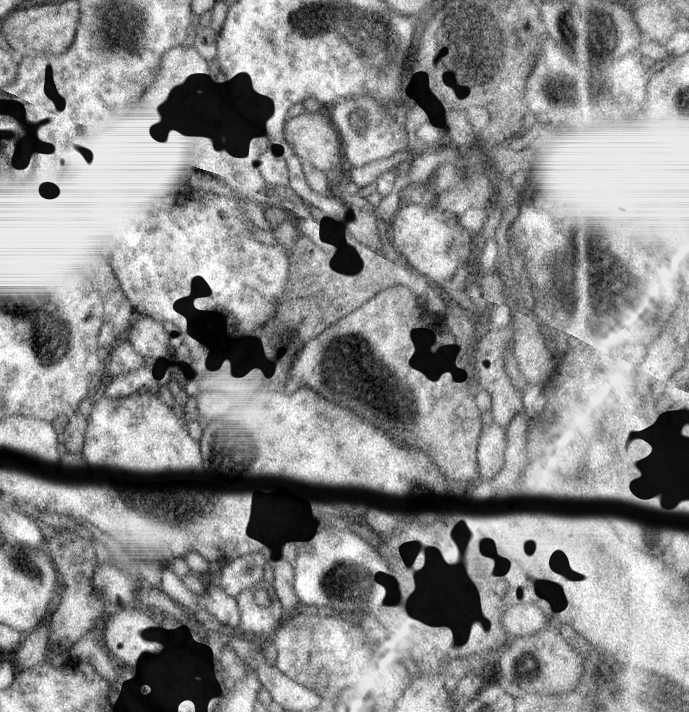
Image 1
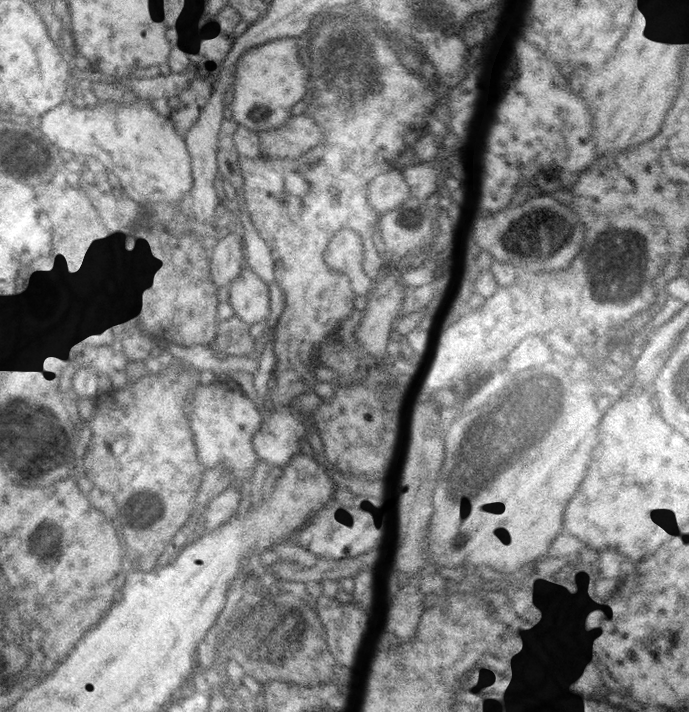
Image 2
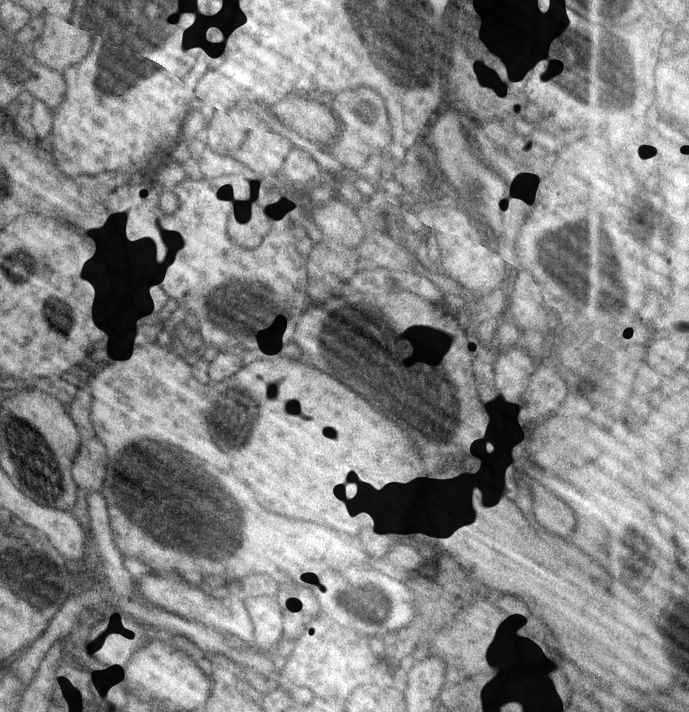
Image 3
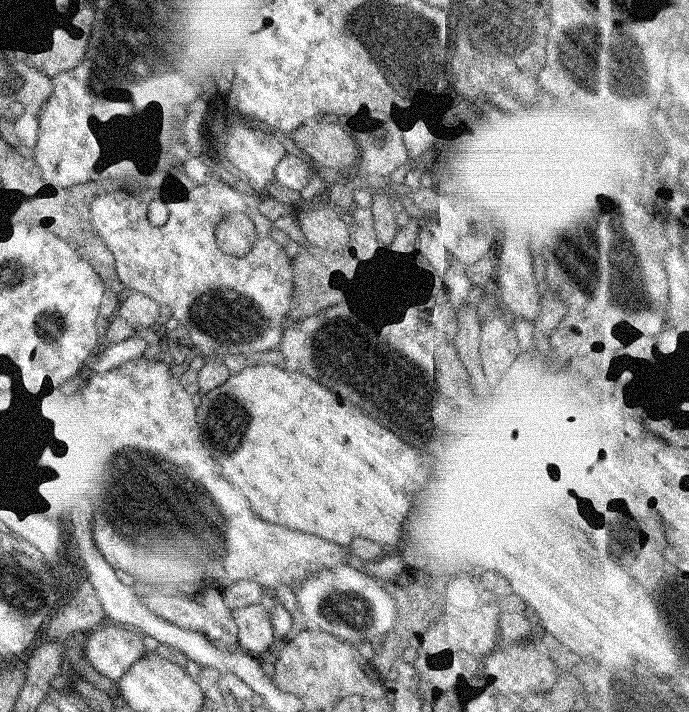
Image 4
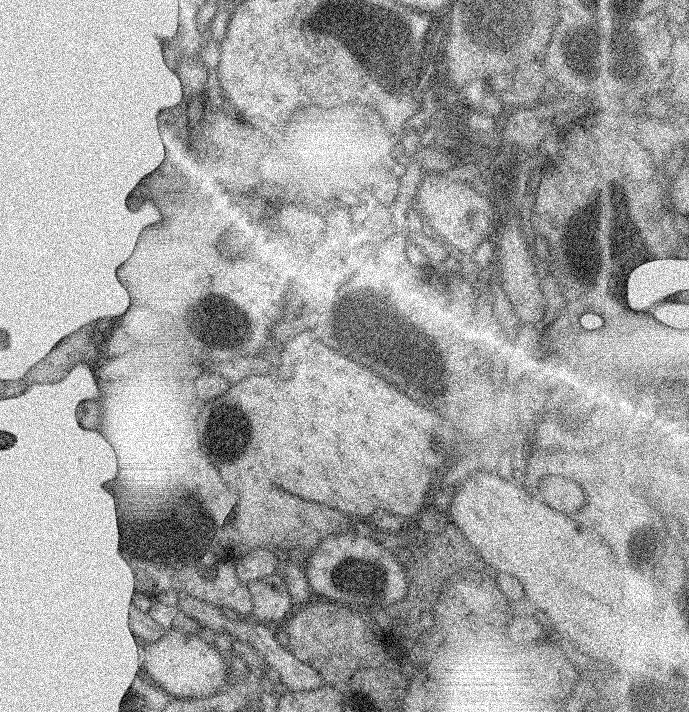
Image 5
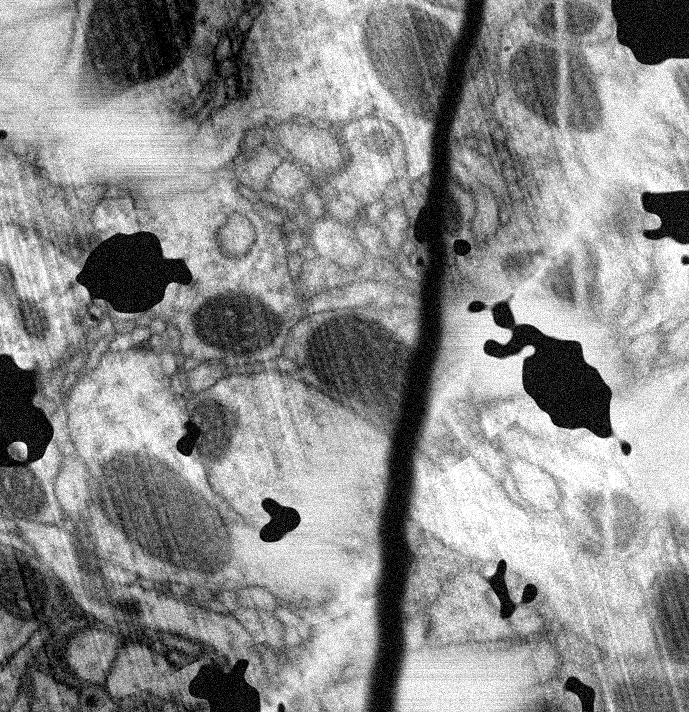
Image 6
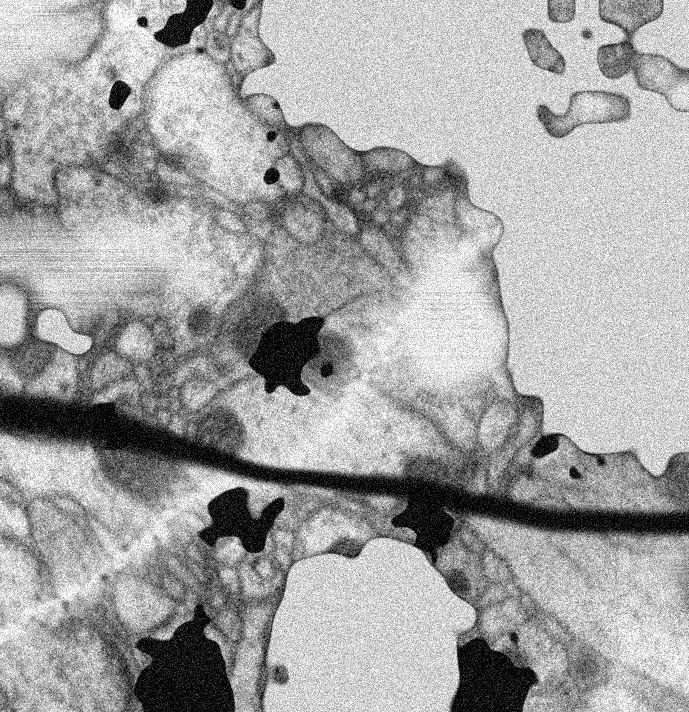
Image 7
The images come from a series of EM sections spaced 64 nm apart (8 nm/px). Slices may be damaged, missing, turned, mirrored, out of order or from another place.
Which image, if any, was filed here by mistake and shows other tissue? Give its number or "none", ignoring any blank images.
2

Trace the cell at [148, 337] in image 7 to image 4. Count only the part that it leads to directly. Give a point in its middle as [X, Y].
[140, 311]

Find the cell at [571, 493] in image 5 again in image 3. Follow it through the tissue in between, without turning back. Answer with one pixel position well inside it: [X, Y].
[557, 519]

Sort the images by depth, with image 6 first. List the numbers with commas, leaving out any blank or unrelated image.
6, 3, 4, 5, 1, 7

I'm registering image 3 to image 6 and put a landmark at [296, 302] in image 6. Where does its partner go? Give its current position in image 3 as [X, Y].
[307, 289]

